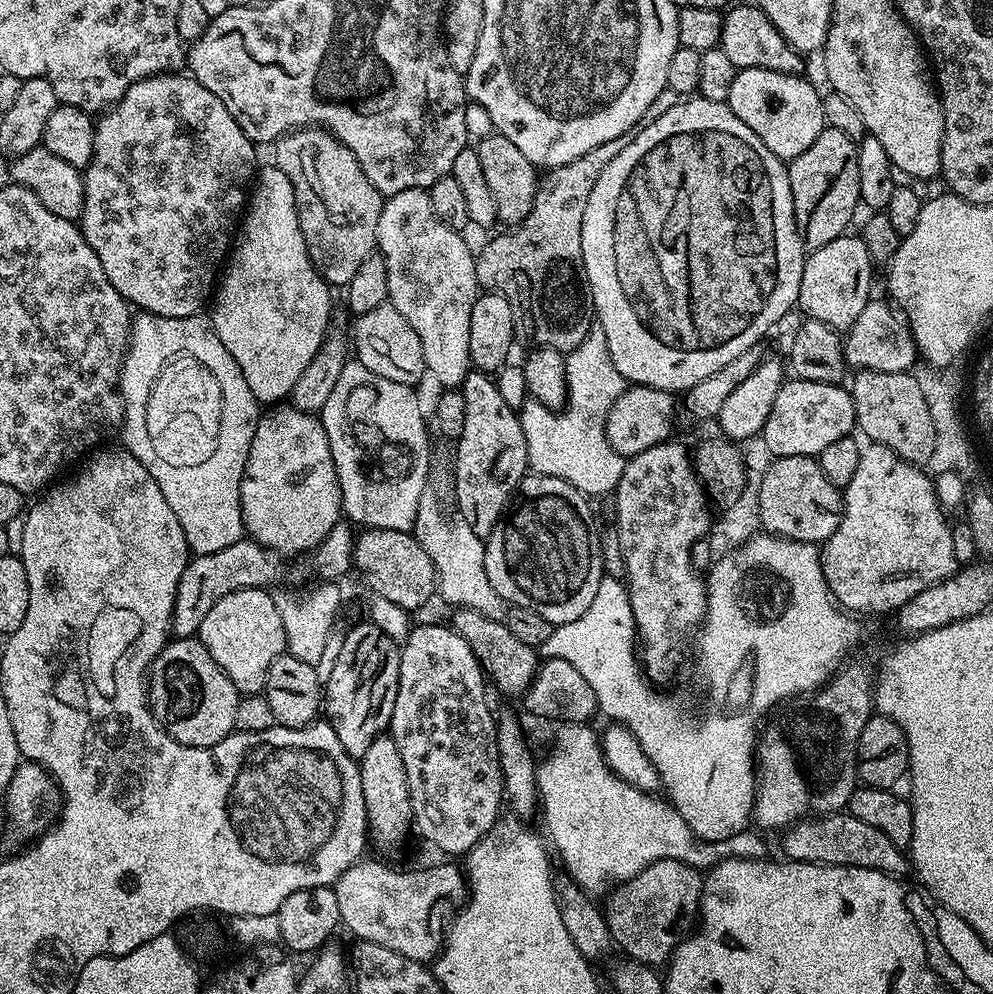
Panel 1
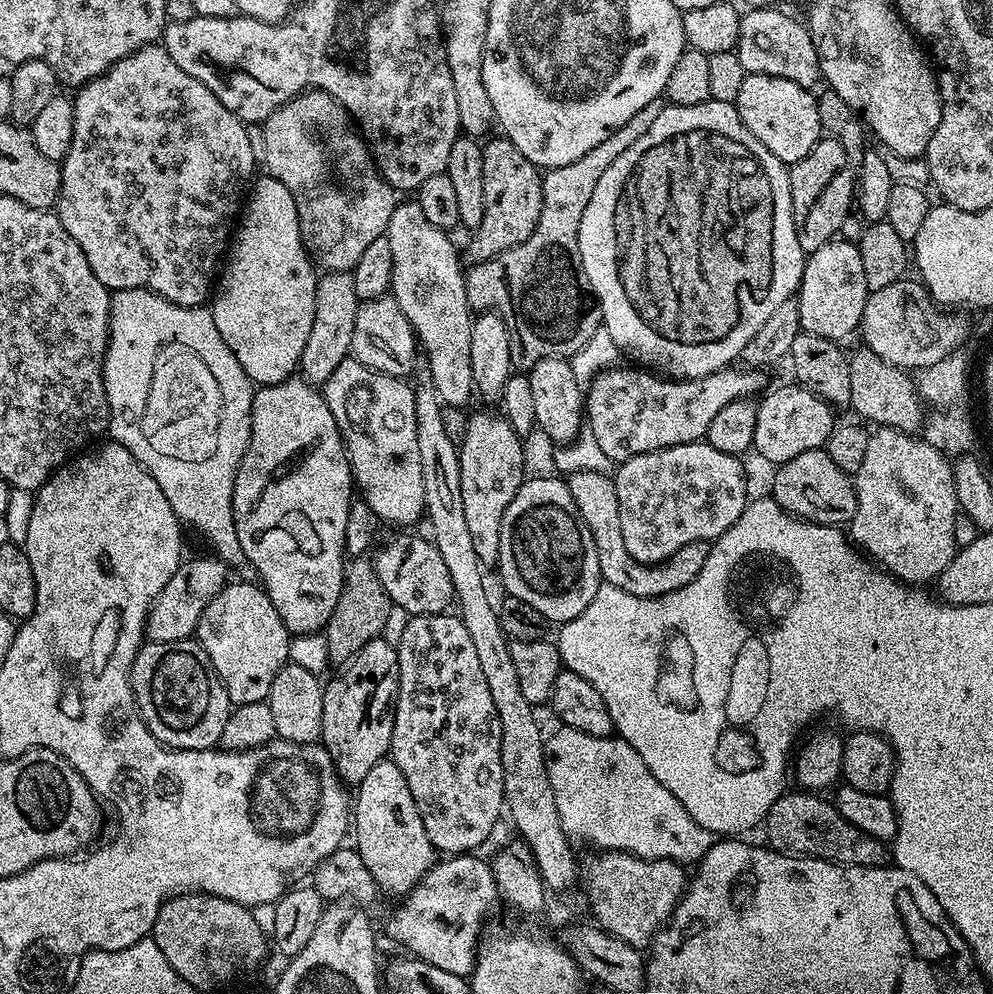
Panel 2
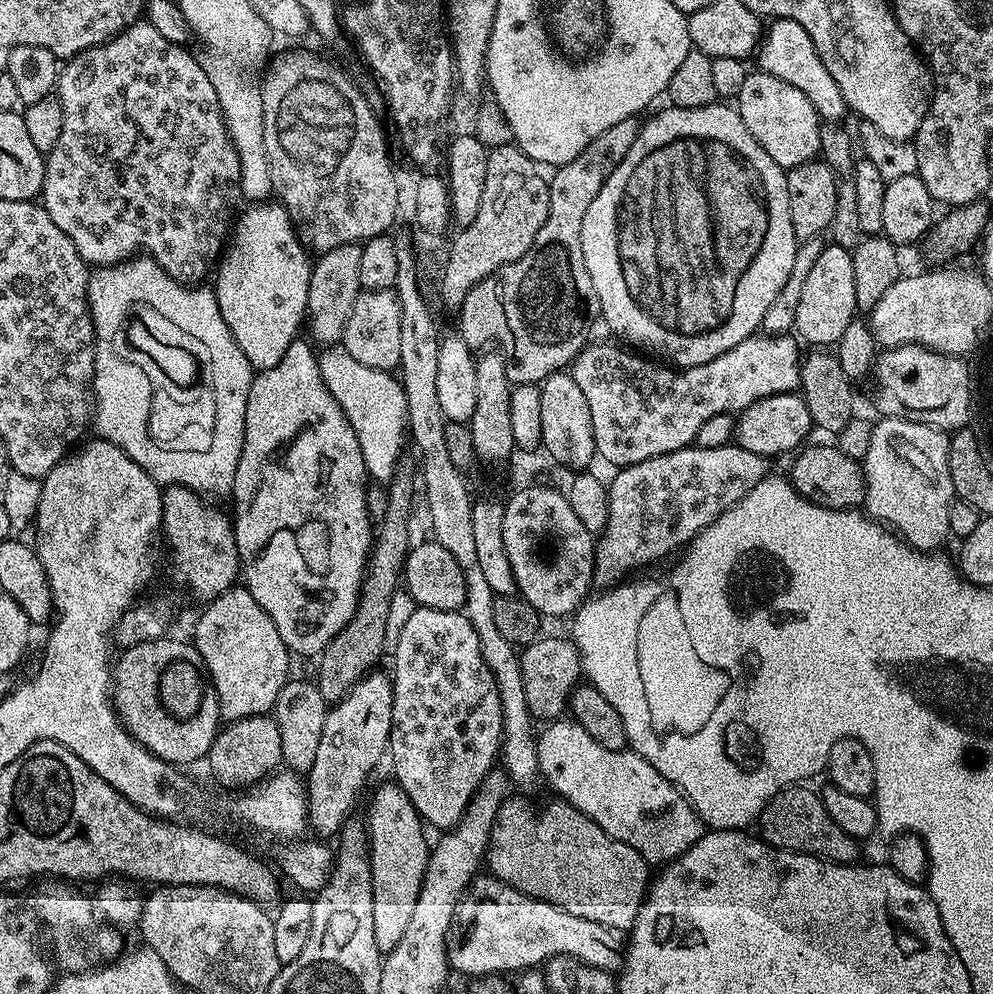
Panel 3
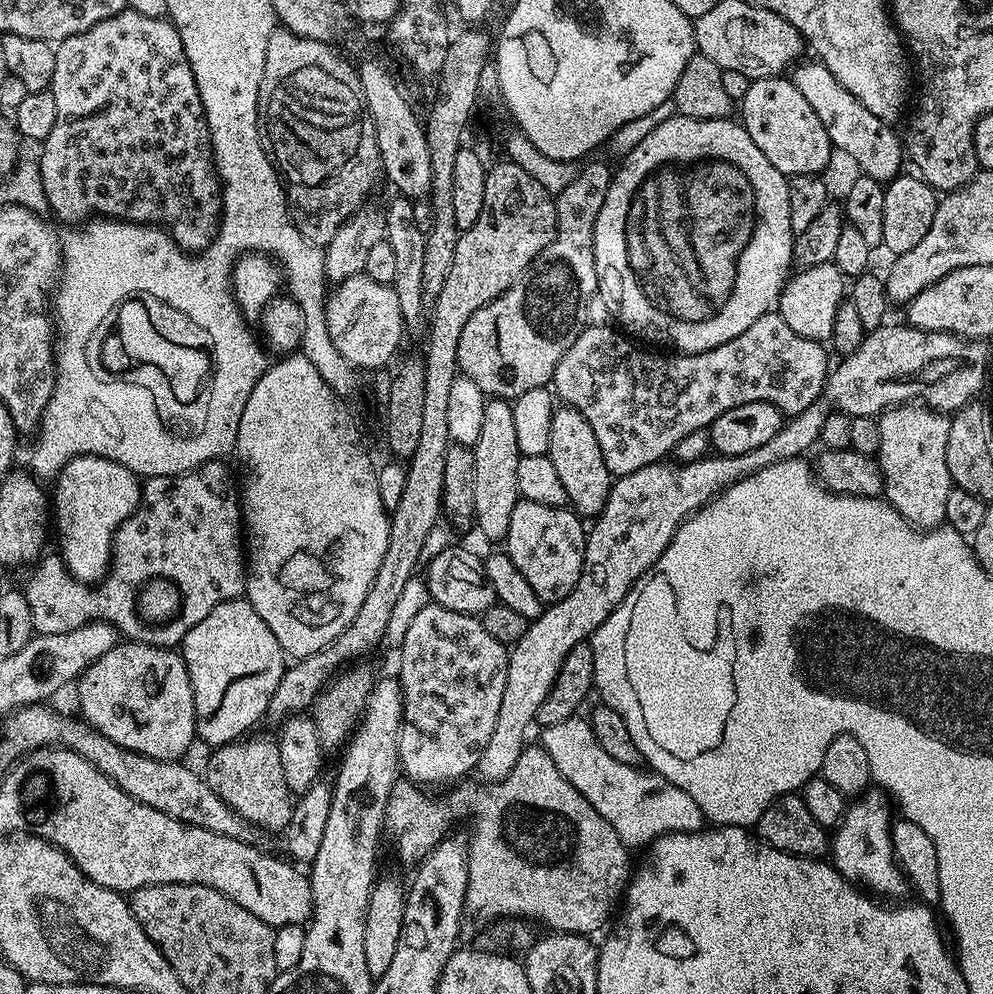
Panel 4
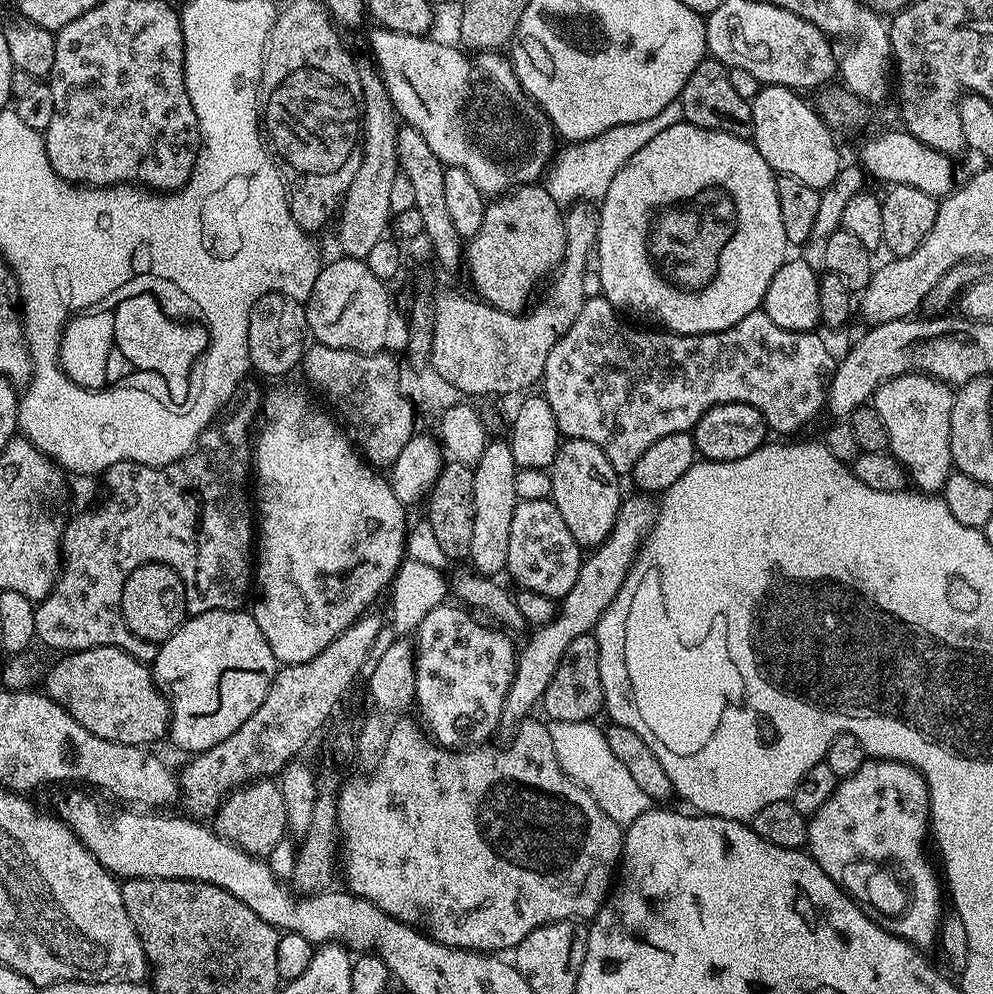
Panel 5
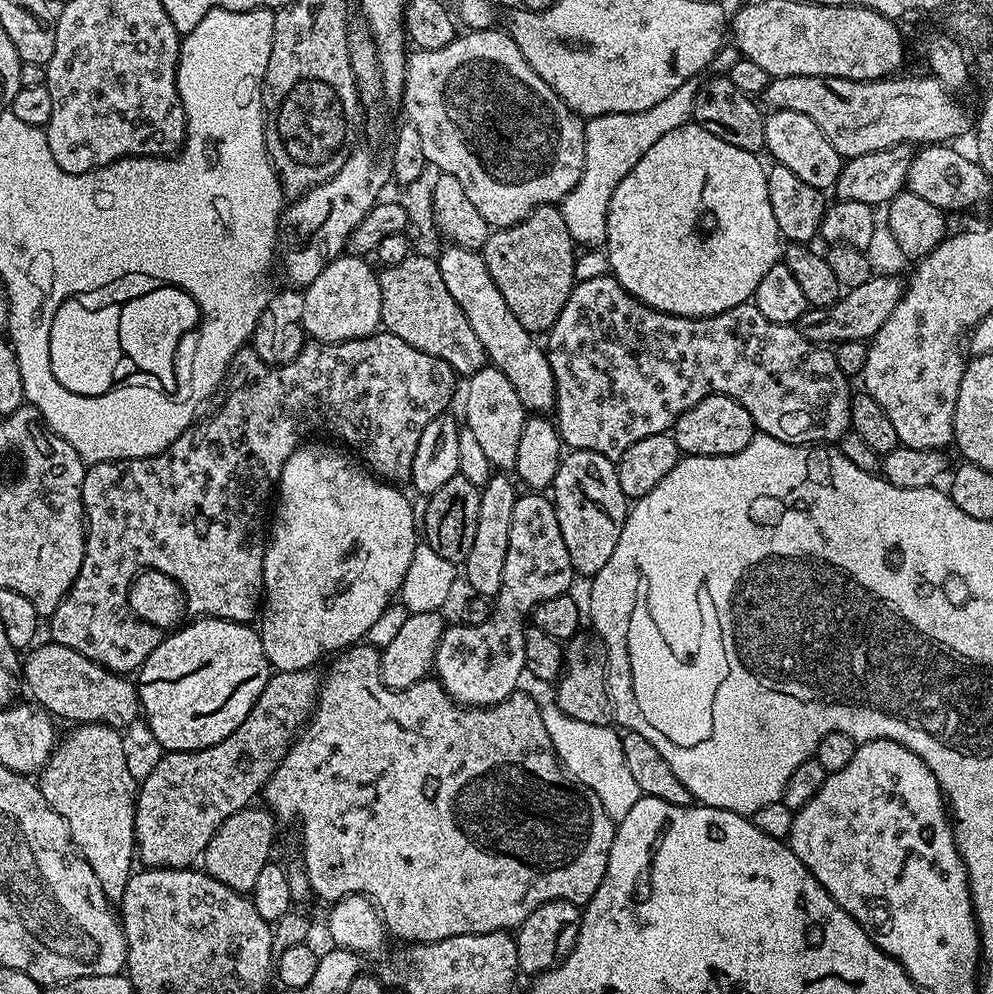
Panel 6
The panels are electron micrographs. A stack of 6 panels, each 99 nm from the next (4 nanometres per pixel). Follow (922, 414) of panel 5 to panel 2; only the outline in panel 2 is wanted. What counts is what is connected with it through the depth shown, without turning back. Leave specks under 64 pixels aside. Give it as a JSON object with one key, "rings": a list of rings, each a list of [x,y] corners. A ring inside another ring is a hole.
{"rings":[[[877,427],[875,431],[869,435],[868,445],[866,446],[866,458],[862,462],[862,466],[854,473],[856,513],[850,521],[850,529],[852,528],[850,536],[885,572],[891,572],[897,580],[903,583],[913,586],[924,586],[927,585],[927,580],[935,581],[942,574],[942,570],[946,570],[946,566],[953,560],[958,551],[954,542],[954,518],[958,515],[958,505],[956,502],[956,491],[954,490],[954,478],[952,477],[952,464],[948,456],[919,435],[910,432],[899,432],[896,428]]]}

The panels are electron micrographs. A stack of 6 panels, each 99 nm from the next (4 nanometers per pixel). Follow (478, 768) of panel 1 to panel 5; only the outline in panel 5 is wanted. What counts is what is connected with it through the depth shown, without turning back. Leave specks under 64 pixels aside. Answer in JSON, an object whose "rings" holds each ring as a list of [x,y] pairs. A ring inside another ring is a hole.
{"rings":[[[445,602],[430,610],[430,614],[422,618],[422,626],[418,626],[414,633],[416,649],[414,708],[415,711],[420,711],[419,719],[426,725],[427,735],[435,743],[442,748],[463,750],[491,741],[488,739],[495,734],[496,728],[498,729],[502,706],[506,702],[506,694],[516,673],[518,648],[507,640],[509,637],[503,631],[478,626],[478,622],[474,622],[471,618],[456,620],[456,612],[450,605],[451,603]]]}

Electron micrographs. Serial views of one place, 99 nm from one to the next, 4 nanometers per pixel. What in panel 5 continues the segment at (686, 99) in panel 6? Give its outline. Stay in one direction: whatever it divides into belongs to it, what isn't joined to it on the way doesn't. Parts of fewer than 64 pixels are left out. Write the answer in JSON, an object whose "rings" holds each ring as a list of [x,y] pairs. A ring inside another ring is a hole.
{"rings":[[[675,100],[666,106],[666,110],[662,110],[662,114],[654,114],[654,118],[646,118],[646,122],[610,126],[610,130],[602,130],[602,134],[594,138],[569,143],[565,147],[568,149],[560,157],[557,155],[547,169],[546,187],[550,198],[561,206],[603,200],[606,190],[610,190],[610,182],[614,182],[614,174],[618,174],[618,170],[622,170],[622,166],[626,166],[626,162],[630,162],[630,158],[634,158],[634,154],[638,154],[638,150],[642,150],[650,138],[683,120],[682,106],[679,100]]]}

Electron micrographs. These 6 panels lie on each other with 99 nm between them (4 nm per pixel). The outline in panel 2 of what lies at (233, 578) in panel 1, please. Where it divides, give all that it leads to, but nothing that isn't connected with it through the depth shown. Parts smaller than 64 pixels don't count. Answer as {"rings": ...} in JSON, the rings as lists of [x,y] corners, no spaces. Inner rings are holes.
{"rings":[[[208,556],[201,560],[185,559],[174,578],[166,582],[162,594],[158,594],[158,598],[152,603],[148,621],[144,624],[144,635],[151,643],[178,642],[195,637],[200,615],[230,580],[228,565],[219,558]]]}

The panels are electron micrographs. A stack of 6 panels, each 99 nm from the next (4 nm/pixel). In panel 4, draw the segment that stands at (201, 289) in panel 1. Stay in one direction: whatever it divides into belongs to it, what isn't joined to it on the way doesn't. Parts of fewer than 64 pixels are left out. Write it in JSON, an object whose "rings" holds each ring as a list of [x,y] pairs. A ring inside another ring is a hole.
{"rings":[[[125,10],[98,22],[98,26],[90,26],[82,34],[74,34],[70,38],[59,41],[55,45],[54,78],[51,91],[58,115],[54,122],[54,130],[42,142],[44,148],[38,155],[40,177],[44,193],[48,199],[48,208],[68,226],[79,226],[89,218],[115,218],[132,220],[135,224],[154,224],[164,229],[181,250],[203,250],[216,239],[216,229],[220,227],[220,193],[214,161],[212,158],[212,135],[208,129],[208,116],[204,112],[202,98],[198,94],[198,86],[194,82],[194,70],[190,70],[190,62],[186,58],[186,50],[182,38],[172,21],[167,18],[146,18],[146,14],[138,14]]]}

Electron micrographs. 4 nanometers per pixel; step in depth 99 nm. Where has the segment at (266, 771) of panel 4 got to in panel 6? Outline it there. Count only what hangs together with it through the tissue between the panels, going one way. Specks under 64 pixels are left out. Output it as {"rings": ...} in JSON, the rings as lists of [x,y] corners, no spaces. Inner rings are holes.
{"rings":[[[249,806],[238,814],[226,818],[222,826],[210,838],[202,857],[203,871],[213,876],[218,882],[225,884],[236,892],[251,893],[254,882],[258,882],[258,874],[262,874],[262,866],[270,863],[268,856],[272,852],[272,839],[276,836],[277,821],[267,807]]]}

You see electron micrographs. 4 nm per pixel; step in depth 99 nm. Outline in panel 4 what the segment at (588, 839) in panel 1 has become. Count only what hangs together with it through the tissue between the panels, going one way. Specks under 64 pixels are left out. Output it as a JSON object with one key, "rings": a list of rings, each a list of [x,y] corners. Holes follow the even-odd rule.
{"rings":[[[574,715],[566,722],[544,728],[541,733],[539,743],[546,754],[554,758],[554,766],[562,770],[562,778],[566,778],[566,782],[570,782],[570,786],[574,786],[574,790],[578,790],[578,794],[582,794],[586,802],[610,822],[612,829],[620,835],[620,841],[629,849],[636,850],[639,844],[647,846],[671,832],[698,832],[705,827],[698,802],[694,802],[686,790],[678,790],[678,786],[651,770],[626,766],[610,758],[610,754],[598,746],[598,738],[594,738],[587,719]]]}

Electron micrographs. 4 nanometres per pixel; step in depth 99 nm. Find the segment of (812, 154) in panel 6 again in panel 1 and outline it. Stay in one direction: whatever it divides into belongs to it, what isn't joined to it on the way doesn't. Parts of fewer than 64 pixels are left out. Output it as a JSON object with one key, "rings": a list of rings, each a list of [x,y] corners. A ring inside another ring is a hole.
{"rings":[[[742,68],[737,71],[734,78],[734,86],[730,86],[730,94],[726,101],[729,110],[742,122],[746,122],[746,126],[750,126],[750,130],[754,130],[754,134],[758,134],[758,138],[778,159],[790,162],[798,154],[802,154],[802,150],[806,150],[806,146],[810,146],[810,142],[814,142],[814,138],[818,138],[818,134],[826,127],[824,122],[824,101],[821,93],[816,93],[816,88],[808,80],[803,80],[803,75],[782,74],[774,70],[762,70],[761,68]]]}

